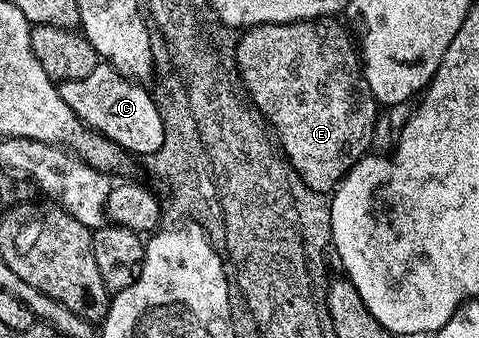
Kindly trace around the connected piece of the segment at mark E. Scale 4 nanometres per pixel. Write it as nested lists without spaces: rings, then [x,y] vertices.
[[[337,17],[313,18],[312,20],[289,22],[288,24],[260,24],[259,26],[251,26],[241,31],[242,38],[240,34],[234,47],[234,64],[238,67],[238,77],[241,85],[244,87],[245,93],[248,95],[249,101],[252,103],[254,109],[272,127],[273,137],[280,147],[281,153],[285,154],[287,160],[289,160],[290,167],[300,175],[304,180],[304,184],[308,184],[308,188],[319,192],[333,191],[338,183],[341,182],[342,177],[361,158],[366,157],[368,151],[371,149],[370,141],[374,138],[374,125],[378,122],[378,110],[380,111],[380,104],[372,96],[372,92],[368,88],[368,80],[362,74],[362,63],[359,51],[356,49],[355,39],[352,37],[351,31],[347,27],[346,31],[338,21]]]

